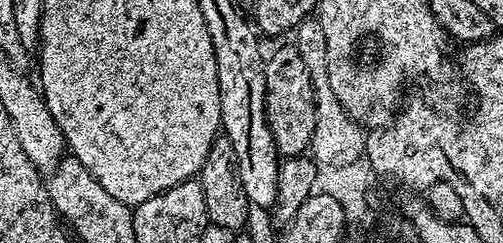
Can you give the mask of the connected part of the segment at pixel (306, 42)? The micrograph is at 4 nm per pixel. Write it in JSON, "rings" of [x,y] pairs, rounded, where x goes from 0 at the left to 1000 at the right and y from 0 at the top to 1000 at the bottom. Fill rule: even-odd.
{"rings":[[[630,78],[598,86],[581,152],[581,181],[596,210],[604,259],[612,259],[612,292],[620,309],[624,387],[628,391],[628,539],[620,539],[620,572],[612,617],[614,642],[632,679],[652,675],[682,687],[706,671],[724,646],[728,626],[730,535],[692,473],[692,457],[660,374],[660,342],[652,333],[652,210],[644,169],[644,128]]]}

